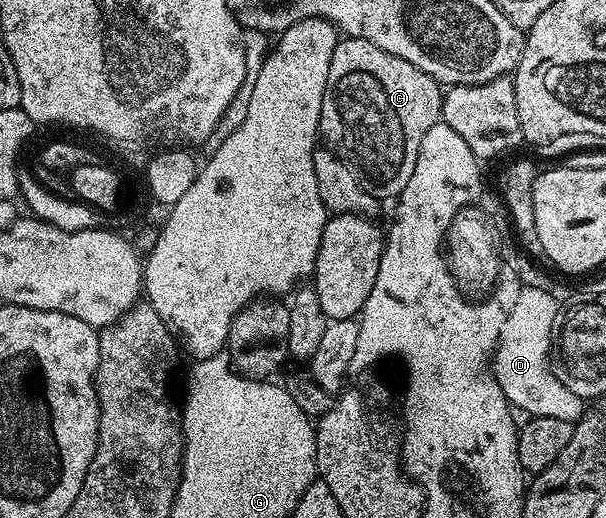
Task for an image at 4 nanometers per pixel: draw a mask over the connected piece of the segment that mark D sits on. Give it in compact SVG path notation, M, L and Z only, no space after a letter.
M523 285L522 291L516 296L516 304L512 304L512 312L504 320L504 328L498 337L497 347L492 355L492 373L500 384L504 396L510 401L511 407L523 410L523 415L552 416L556 420L577 422L584 413L584 400L576 396L576 392L568 392L560 380L550 370L550 341L552 340L552 324L560 309L559 299L554 299L542 286Z

